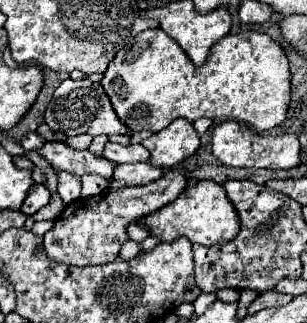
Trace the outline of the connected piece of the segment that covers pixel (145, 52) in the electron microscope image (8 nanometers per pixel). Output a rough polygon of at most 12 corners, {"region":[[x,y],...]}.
{"region":[[160,28],[100,84],[132,132],[286,120],[284,50],[252,30],[194,66]]}

